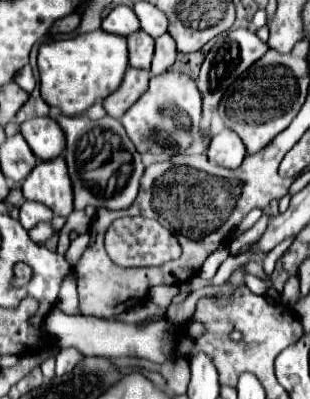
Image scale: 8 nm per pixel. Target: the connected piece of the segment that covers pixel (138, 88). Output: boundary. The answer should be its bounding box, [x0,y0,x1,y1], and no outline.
[103,68,149,118]

